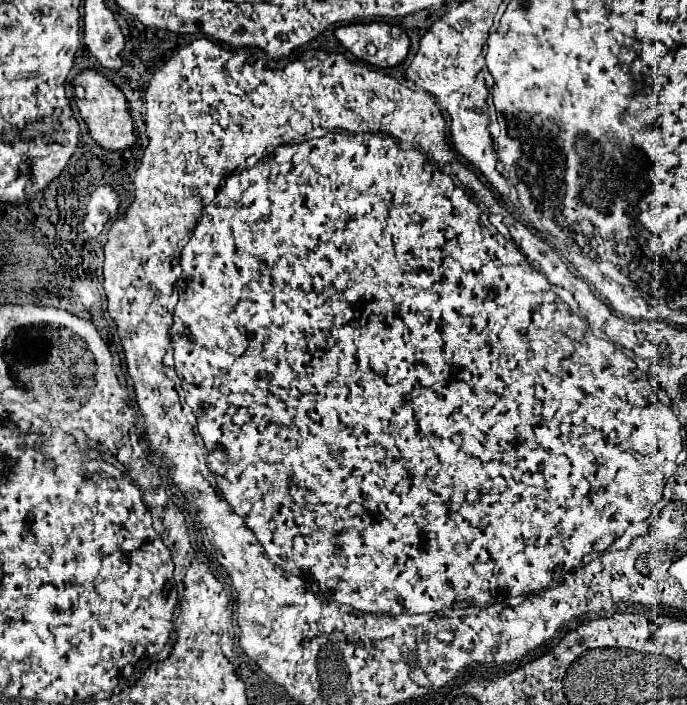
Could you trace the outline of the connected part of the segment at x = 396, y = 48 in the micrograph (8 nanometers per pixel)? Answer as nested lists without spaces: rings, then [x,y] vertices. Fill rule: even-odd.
[[[384,21],[340,26],[336,38],[358,60],[376,68],[392,68],[404,62],[410,50],[406,32]]]

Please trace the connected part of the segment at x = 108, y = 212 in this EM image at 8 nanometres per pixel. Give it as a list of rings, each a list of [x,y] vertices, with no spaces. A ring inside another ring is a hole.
[[[98,186],[90,194],[90,202],[86,206],[84,216],[84,230],[90,238],[96,238],[104,230],[104,224],[118,216],[118,206],[120,198],[110,186]]]

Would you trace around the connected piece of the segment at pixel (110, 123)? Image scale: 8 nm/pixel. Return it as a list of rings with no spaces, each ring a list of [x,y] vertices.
[[[82,70],[72,84],[76,88],[76,106],[80,110],[80,116],[86,122],[90,136],[98,142],[98,146],[110,152],[122,152],[138,142],[126,98],[104,74],[98,74],[96,70]]]

